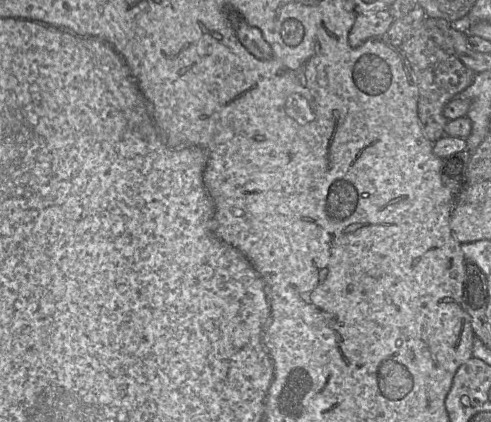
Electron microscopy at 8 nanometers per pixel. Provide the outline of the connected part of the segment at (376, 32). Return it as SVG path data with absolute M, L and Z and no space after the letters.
M388 9L358 14L348 35L350 46L358 47L371 37L385 35L393 22Z

